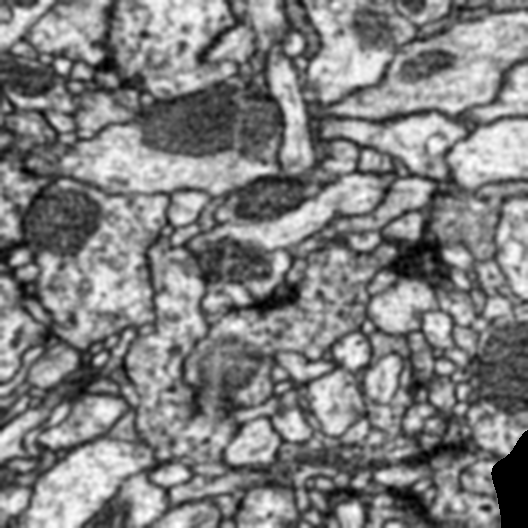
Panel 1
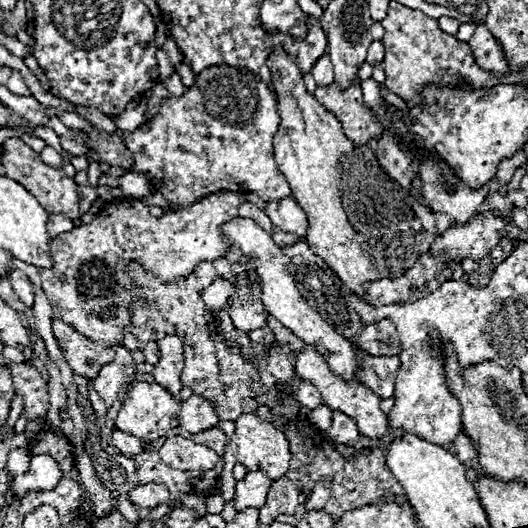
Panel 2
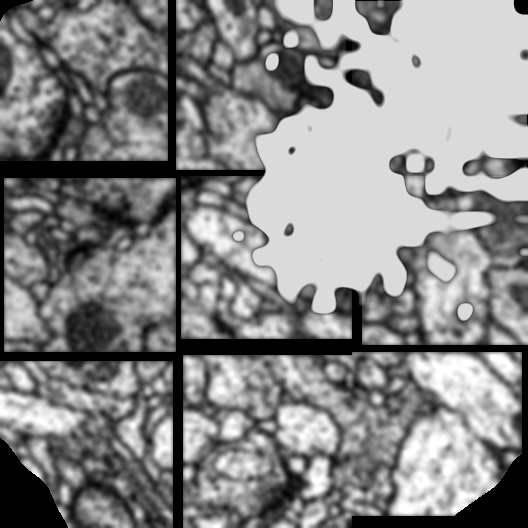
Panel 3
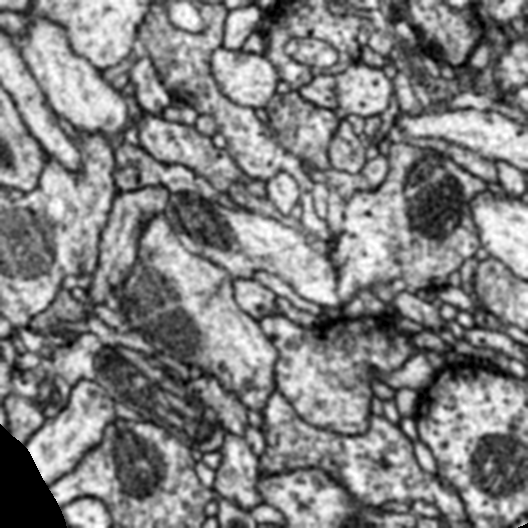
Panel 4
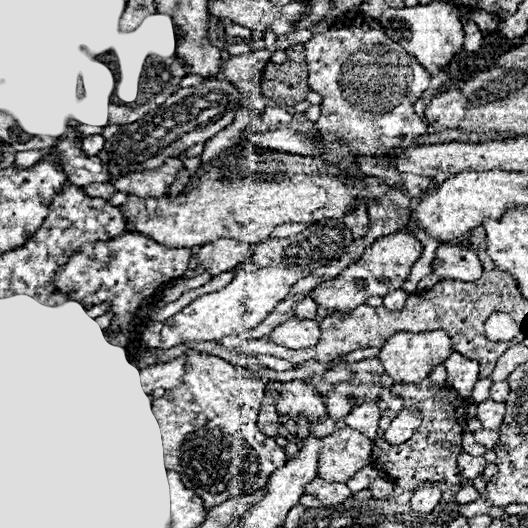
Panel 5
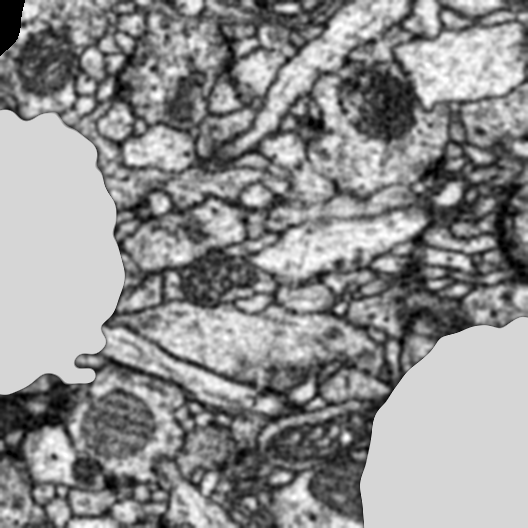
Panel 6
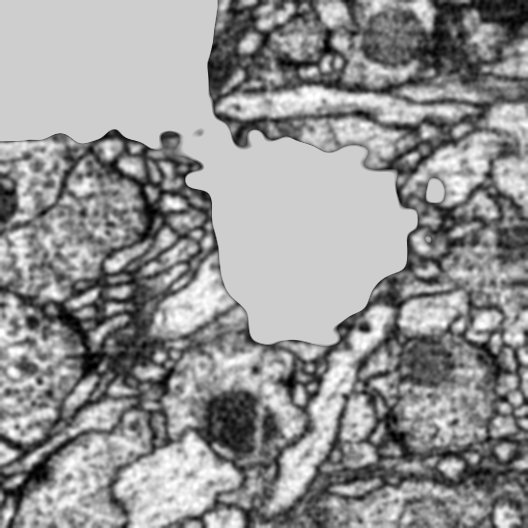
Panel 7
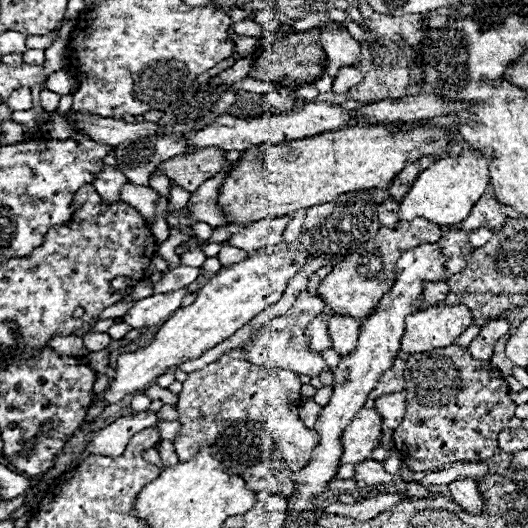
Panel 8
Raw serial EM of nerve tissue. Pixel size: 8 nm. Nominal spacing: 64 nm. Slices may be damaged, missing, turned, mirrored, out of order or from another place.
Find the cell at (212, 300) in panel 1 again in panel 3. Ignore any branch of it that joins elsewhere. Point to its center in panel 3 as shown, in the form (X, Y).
(200, 274)

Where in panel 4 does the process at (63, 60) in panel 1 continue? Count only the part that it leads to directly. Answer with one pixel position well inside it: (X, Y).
(207, 475)

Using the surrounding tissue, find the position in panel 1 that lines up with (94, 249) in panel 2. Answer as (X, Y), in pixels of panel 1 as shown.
(161, 398)

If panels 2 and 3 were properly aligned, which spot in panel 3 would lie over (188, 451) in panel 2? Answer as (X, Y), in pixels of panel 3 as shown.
(242, 462)

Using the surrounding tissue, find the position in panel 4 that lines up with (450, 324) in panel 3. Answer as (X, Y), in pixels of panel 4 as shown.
(89, 148)

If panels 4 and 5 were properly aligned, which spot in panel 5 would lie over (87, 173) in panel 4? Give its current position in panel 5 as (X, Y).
(406, 171)

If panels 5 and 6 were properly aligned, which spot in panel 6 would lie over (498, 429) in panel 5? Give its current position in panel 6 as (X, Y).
(98, 53)

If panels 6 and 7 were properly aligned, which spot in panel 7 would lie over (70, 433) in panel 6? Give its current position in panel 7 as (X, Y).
(434, 15)

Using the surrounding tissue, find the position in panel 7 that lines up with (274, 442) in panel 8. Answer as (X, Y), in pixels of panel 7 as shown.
(266, 422)

